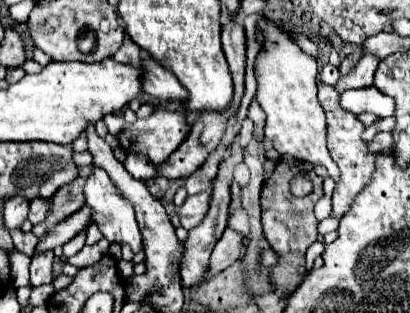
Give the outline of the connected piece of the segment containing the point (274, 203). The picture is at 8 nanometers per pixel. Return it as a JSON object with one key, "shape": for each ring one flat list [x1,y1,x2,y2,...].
{"shape":[[284,161,278,163,276,171,266,179,266,183,262,187,262,199,260,199,264,235,266,235,272,251,278,255,278,265,270,267,270,283,274,283,276,289,284,289,286,293,292,293,296,289,296,285,300,283,302,275,306,273,304,253,318,237,318,231,316,231,318,219,314,217,314,205,322,197,322,177,318,177,314,171,306,171,306,175,314,183,314,191,306,197,294,197,290,193,290,179,298,173,304,173,304,171,300,171,298,165,284,163]]}

